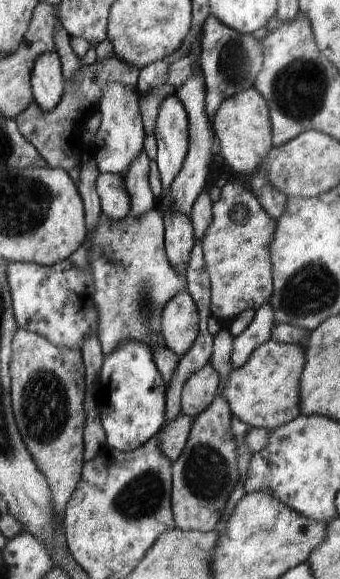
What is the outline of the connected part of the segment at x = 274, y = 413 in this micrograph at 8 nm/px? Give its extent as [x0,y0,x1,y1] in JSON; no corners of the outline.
[222,339,305,431]

